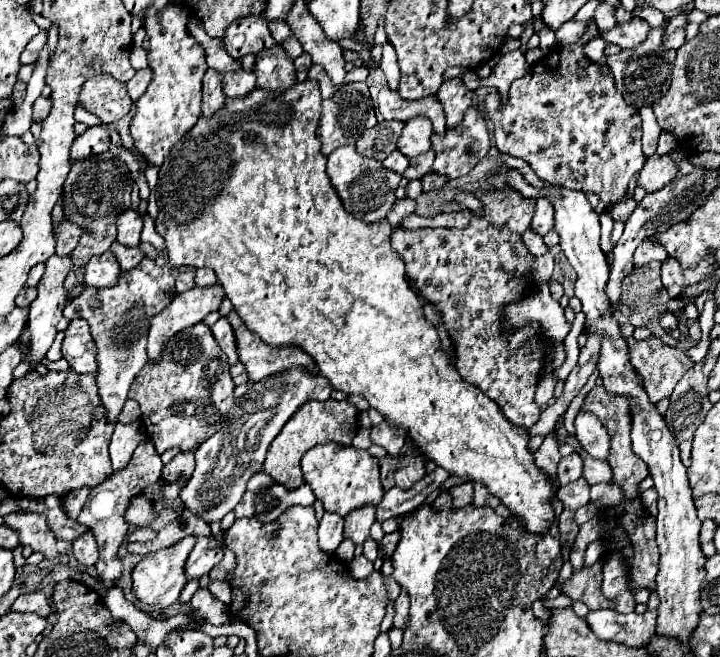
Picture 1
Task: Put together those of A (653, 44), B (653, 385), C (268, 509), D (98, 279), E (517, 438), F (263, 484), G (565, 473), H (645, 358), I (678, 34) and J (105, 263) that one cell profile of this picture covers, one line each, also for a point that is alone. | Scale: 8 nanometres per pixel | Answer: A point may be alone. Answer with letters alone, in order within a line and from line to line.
A
B H
C F
D J
E
G
I

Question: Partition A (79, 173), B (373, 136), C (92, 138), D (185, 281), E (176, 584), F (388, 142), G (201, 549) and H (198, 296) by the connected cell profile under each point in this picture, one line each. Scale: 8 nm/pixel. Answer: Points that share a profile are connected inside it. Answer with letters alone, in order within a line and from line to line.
A
B F
C
D
E
G
H

